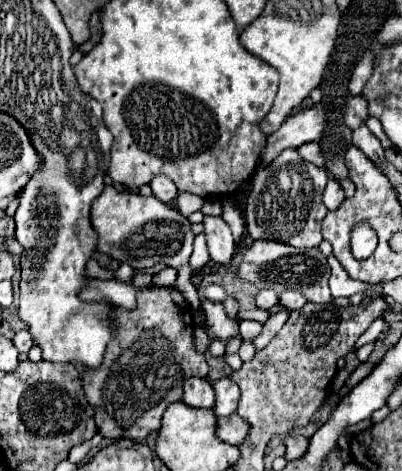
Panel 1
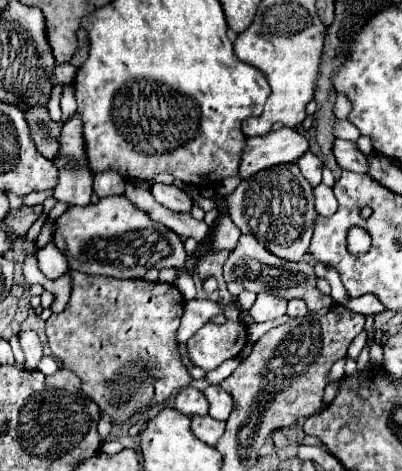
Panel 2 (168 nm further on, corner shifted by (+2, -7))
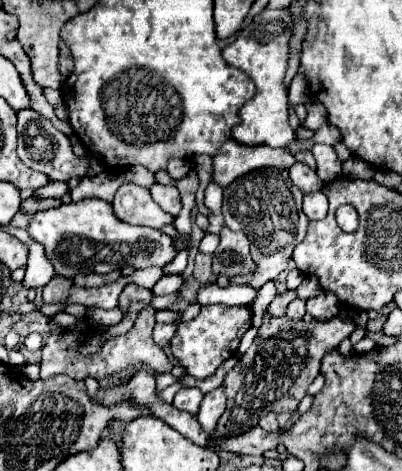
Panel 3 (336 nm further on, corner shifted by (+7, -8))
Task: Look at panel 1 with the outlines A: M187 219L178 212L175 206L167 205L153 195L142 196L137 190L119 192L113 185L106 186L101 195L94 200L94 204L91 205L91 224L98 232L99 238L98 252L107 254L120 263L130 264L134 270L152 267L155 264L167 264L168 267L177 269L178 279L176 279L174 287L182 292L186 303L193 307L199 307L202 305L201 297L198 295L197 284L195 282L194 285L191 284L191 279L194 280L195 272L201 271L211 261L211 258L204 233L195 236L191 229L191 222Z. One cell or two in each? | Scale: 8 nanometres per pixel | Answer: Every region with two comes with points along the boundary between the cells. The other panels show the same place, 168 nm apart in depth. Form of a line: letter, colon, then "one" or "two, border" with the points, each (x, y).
A: two, border (195, 236), (192, 241), (190, 256), (187, 260), (193, 275)

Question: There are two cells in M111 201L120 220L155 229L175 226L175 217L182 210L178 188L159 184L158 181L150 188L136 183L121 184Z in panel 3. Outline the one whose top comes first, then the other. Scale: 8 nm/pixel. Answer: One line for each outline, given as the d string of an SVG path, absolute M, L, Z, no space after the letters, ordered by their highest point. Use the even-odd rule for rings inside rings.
M158 181L149 188L152 198L156 204L174 217L178 217L182 210L182 199L180 191L175 186L159 184Z
M121 184L111 201L116 216L127 224L155 229L175 226L175 217L156 204L150 189L145 186Z

